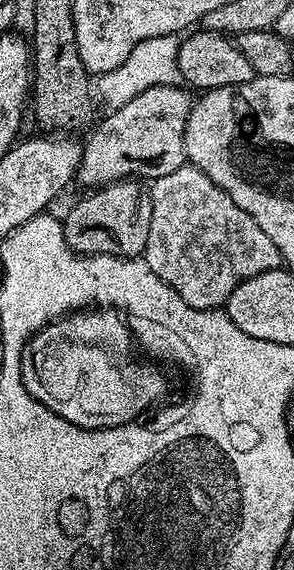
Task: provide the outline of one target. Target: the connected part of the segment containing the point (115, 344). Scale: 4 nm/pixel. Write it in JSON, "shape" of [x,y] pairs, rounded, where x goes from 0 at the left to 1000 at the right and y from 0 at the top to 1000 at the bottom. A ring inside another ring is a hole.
{"shape":[[[296,539],[259,549],[228,549],[194,563],[136,577],[102,593],[75,625],[88,677],[109,679],[109,693],[190,721],[218,735],[241,737],[289,753],[364,753],[466,740],[483,723],[520,719],[565,689],[565,661],[524,640],[480,633],[456,621],[463,600],[429,572],[412,549],[371,539]]]}

